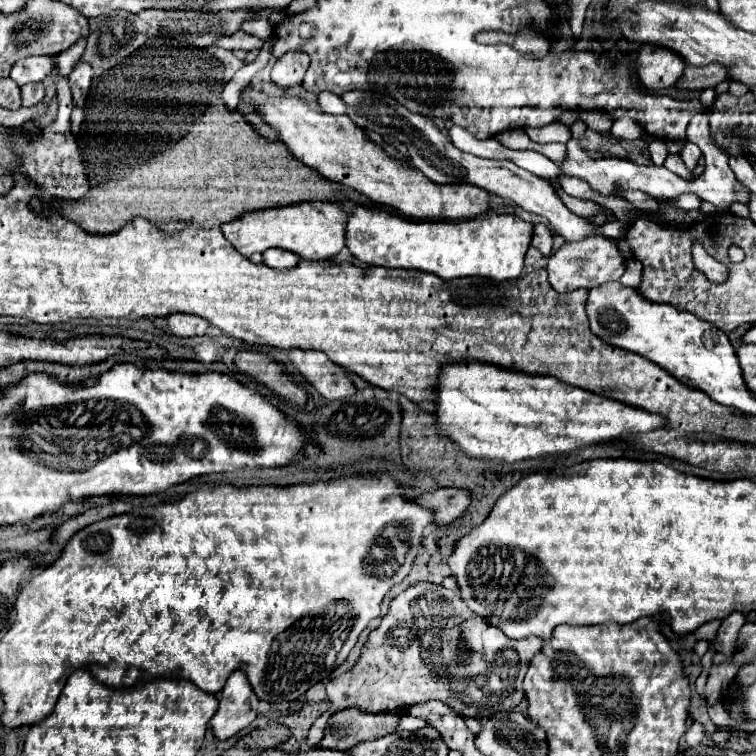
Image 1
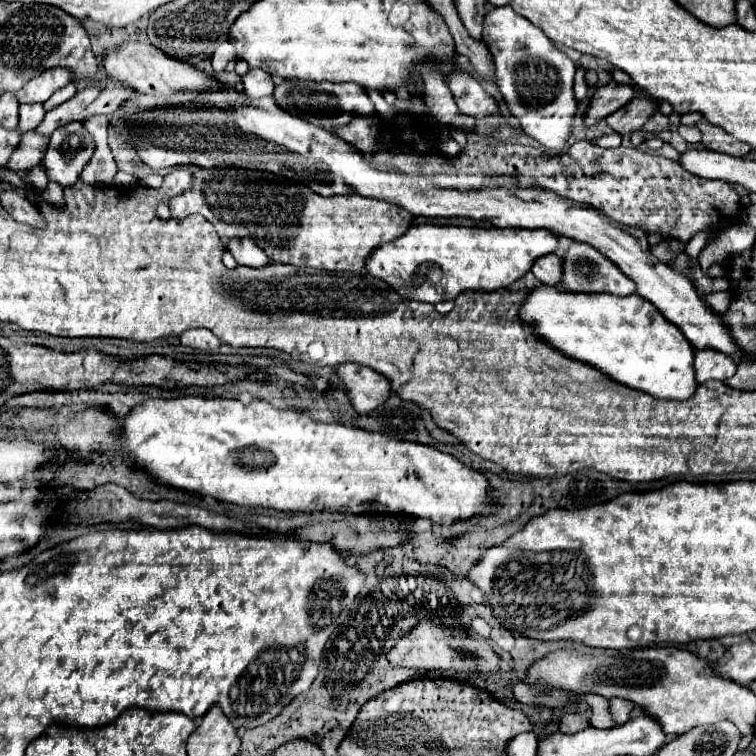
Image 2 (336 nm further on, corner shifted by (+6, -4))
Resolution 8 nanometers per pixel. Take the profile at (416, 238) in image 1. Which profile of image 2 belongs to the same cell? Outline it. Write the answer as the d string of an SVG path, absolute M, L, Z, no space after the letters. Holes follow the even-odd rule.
M424 223L408 227L402 237L378 247L366 259L366 271L386 281L406 299L436 305L456 299L458 293L468 289L506 289L530 271L534 259L554 253L556 247L556 235L548 229L484 229Z

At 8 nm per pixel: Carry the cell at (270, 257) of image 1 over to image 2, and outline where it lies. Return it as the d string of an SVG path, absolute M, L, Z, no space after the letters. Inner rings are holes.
M248 237L244 239L232 239L228 245L228 251L234 255L238 265L246 267L266 267L270 263L268 255Z

